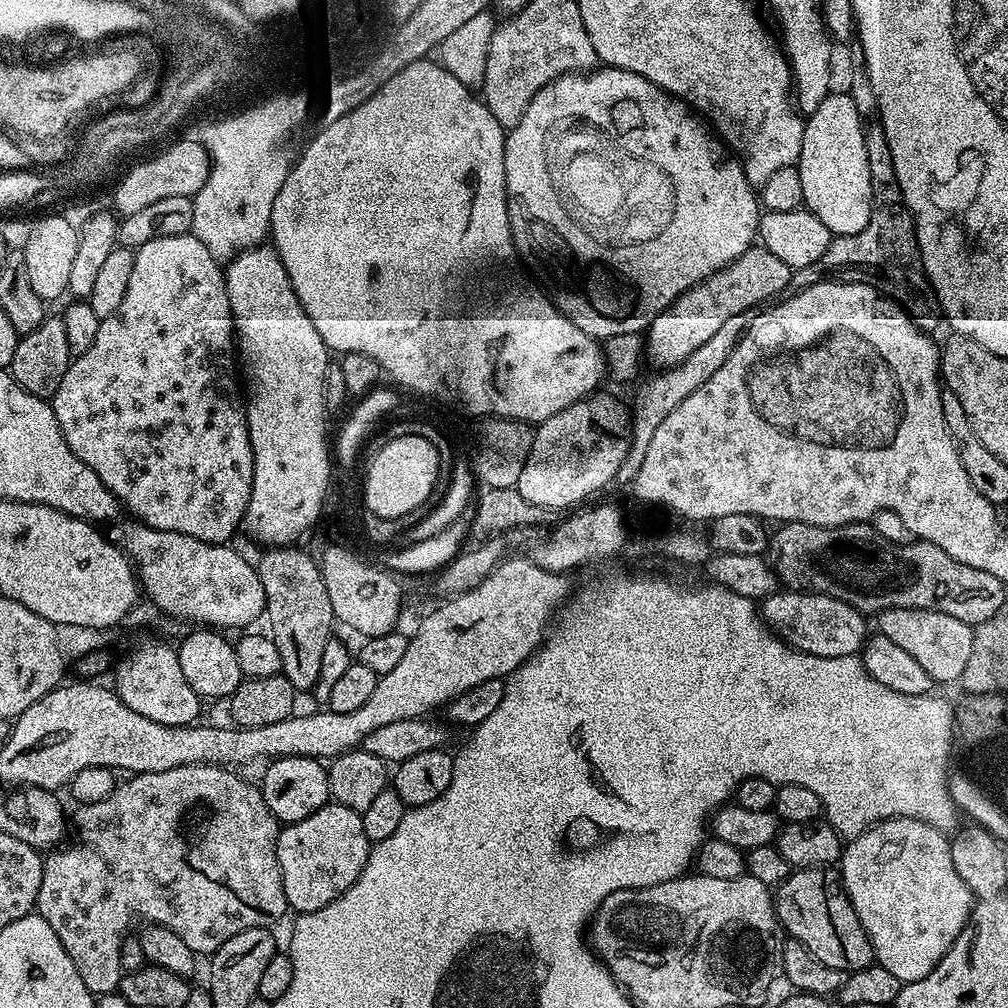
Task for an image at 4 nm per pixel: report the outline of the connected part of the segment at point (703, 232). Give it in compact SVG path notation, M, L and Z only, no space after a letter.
M600 66L583 74L565 74L551 80L534 96L530 106L526 106L526 114L522 114L518 123L507 129L504 161L508 217L517 253L525 261L533 260L536 264L552 268L553 274L564 280L554 291L556 308L566 318L570 318L578 330L601 342L614 334L643 333L652 325L654 318L667 310L683 292L701 284L734 262L747 248L753 247L760 231L762 205L757 189L746 178L744 165L729 151L719 135L710 131L707 123L697 119L689 105L630 70Z

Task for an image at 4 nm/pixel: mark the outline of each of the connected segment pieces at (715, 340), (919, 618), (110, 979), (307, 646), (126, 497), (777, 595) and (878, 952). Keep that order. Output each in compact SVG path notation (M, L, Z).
M743 312L734 318L726 318L726 322L722 327L712 335L711 338L702 346L698 346L698 350L694 350L694 354L690 354L690 358L686 358L686 362L682 362L673 368L666 368L657 371L656 376L652 376L640 389L636 392L632 404L630 400L630 423L632 425L632 445L628 447L626 458L622 462L622 466L618 470L616 480L622 482L631 482L636 479L638 470L642 470L642 458L646 458L646 450L650 446L650 442L654 438L658 426L662 426L662 422L670 415L676 407L681 404L685 398L690 398L690 394L694 394L694 390L698 390L698 386L702 386L702 382L706 382L712 375L722 367L726 362L726 358L730 358L730 354L735 350L736 343L740 341L741 336L748 328L750 323L749 313Z
M891 608L879 613L878 620L879 635L890 638L894 646L906 650L906 654L914 657L937 685L961 679L966 662L970 659L971 646L974 644L973 625L958 618L950 618L950 614L945 612L917 608Z
M191 764L161 772L137 772L129 775L125 784L124 781L117 783L110 798L102 798L102 802L82 804L75 809L76 836L80 841L77 844L65 843L44 856L42 886L38 890L35 911L42 918L46 918L46 922L50 922L50 930L54 930L54 934L58 934L58 942L66 946L66 954L70 954L70 962L74 962L82 982L86 982L86 990L102 997L119 989L122 973L119 967L114 966L114 954L119 953L129 935L128 927L135 916L141 916L148 924L161 924L163 928L169 928L174 934L178 934L178 938L182 938L182 942L186 942L190 951L211 954L219 950L222 942L230 942L234 934L242 934L242 930L276 926L283 918L284 912L289 911L286 890L282 890L282 870L278 866L276 849L276 838L280 834L281 825L266 806L259 787L255 783L243 780L240 774L239 771L222 768L219 764Z
M272 546L261 552L264 553L258 559L256 573L264 591L267 631L282 658L280 671L297 693L311 693L318 682L326 642L334 636L332 624L336 615L330 606L330 594L326 594L326 582L322 582L319 563L313 557L311 560L300 546Z
M187 234L176 237L154 238L153 241L135 249L134 271L130 273L130 282L126 286L126 294L122 297L122 306L112 316L103 317L98 326L98 334L86 354L75 357L68 365L66 374L62 374L62 382L58 390L50 398L54 418L58 418L58 426L66 438L66 446L82 458L94 474L102 480L106 490L114 494L125 509L133 512L139 523L148 528L157 528L160 532L177 532L190 538L198 538L211 544L228 544L231 536L241 531L244 523L244 511L250 502L250 490L254 482L254 454L250 446L250 430L248 429L248 410L245 397L240 396L240 388L236 385L236 368L238 360L234 355L234 329L232 327L232 311L230 298L226 294L224 268L221 261L216 260L198 242L194 235Z
M778 590L768 596L760 606L765 623L777 636L800 652L814 654L815 657L838 658L857 655L867 643L870 629L867 628L865 615L841 599L813 592L794 592Z
M902 816L899 820L883 820L872 825L861 836L853 836L847 841L838 861L838 871L854 906L854 914L858 914L858 922L862 922L870 938L875 963L890 970L890 974L904 984L926 978L926 974L942 962L972 917L974 892L958 878L958 870L954 870L949 837L926 822Z

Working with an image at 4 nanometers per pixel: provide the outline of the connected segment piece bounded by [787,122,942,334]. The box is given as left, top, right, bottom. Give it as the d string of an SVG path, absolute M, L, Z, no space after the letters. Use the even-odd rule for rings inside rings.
M878 122L869 123L864 141L874 193L870 222L865 228L858 230L858 234L833 236L830 246L826 246L826 254L822 254L818 262L793 271L787 291L795 294L821 280L868 284L888 299L895 300L923 332L935 333L935 328L942 324L940 304L922 266L920 247L916 241L916 221L912 218L912 211L904 204L904 195L898 186L898 174L894 174L894 158L890 158L890 142L886 138L884 127Z

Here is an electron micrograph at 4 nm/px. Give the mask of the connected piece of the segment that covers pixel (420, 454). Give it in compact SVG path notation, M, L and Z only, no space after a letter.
M404 436L386 441L370 460L372 461L368 464L368 473L364 476L364 492L362 488L362 498L364 494L365 504L363 507L384 519L398 518L404 514L409 514L410 510L422 506L430 497L430 492L435 486L435 479L439 477L439 452L424 437Z

